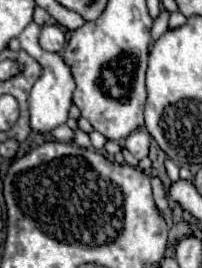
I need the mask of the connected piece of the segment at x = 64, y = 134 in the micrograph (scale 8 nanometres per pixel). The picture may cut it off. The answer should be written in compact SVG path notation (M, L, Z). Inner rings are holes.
M60 124L56 126L54 130L48 132L54 140L60 140L60 142L72 142L72 130L66 126L66 124Z

